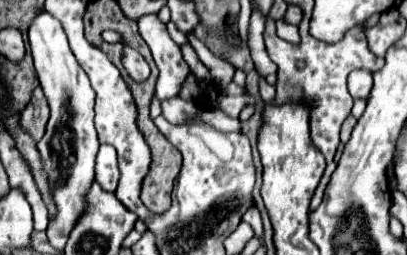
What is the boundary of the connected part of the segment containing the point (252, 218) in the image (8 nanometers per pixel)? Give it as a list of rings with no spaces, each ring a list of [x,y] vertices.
[[[256,205],[250,207],[242,219],[254,227],[254,235],[256,235],[256,237],[262,235],[262,221],[260,221],[260,211],[258,211]]]

